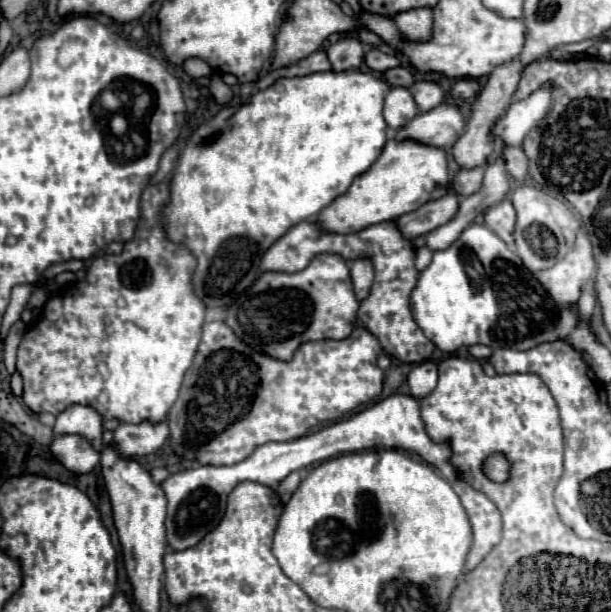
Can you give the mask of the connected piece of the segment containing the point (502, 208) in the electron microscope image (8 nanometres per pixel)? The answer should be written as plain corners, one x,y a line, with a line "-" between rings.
503,200
495,206
491,206
485,212
485,226
491,228
501,240
505,240
509,246
513,246
513,230
515,230
515,208
509,200

